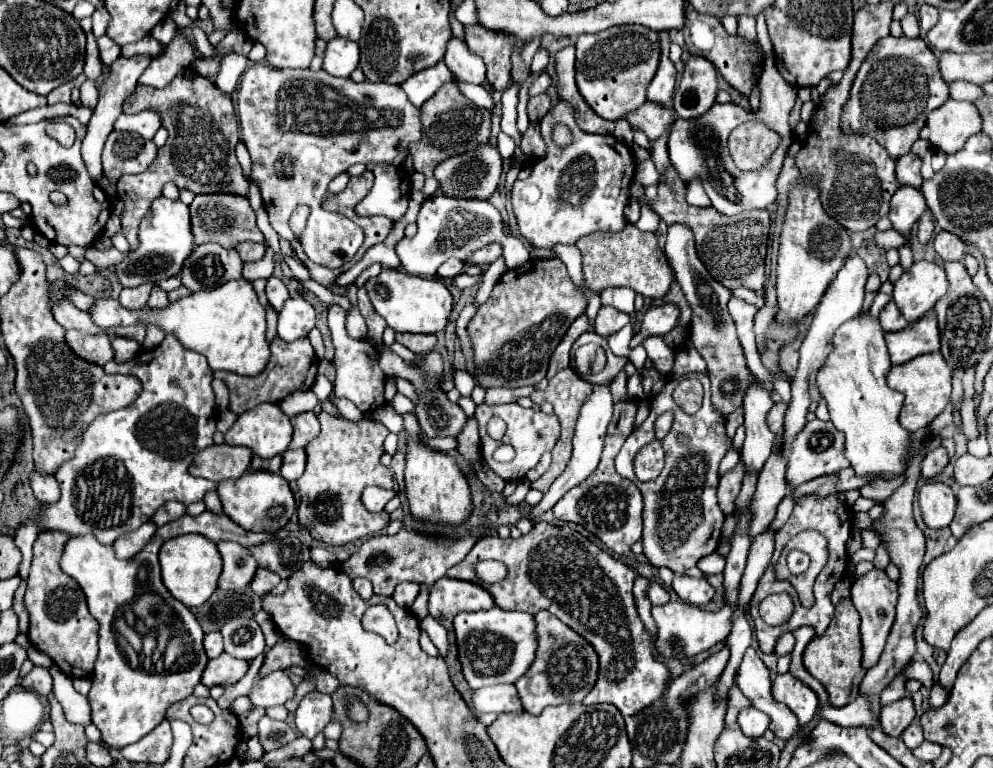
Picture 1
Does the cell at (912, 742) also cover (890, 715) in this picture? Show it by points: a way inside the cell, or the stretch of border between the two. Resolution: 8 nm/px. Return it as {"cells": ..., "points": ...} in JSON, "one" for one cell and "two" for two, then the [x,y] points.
{"cells":"two","points":[[901,737],[903,735],[903,732],[907,729],[907,726],[910,726],[914,721],[916,721]]}

